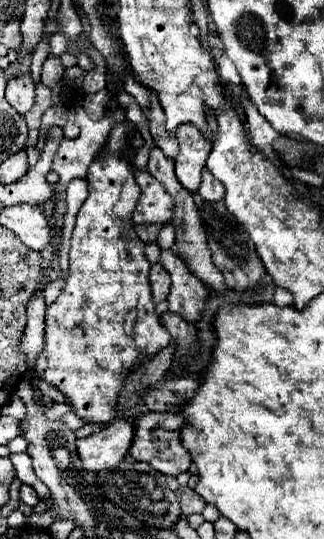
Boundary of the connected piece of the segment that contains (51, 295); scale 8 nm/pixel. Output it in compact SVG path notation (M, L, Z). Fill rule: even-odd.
M60 274L57 282L47 284L47 288L45 288L45 292L43 292L43 296L45 296L45 304L47 304L47 306L49 306L51 302L55 302L55 300L57 300L57 296L59 296L59 292L61 292L62 281L62 274Z

